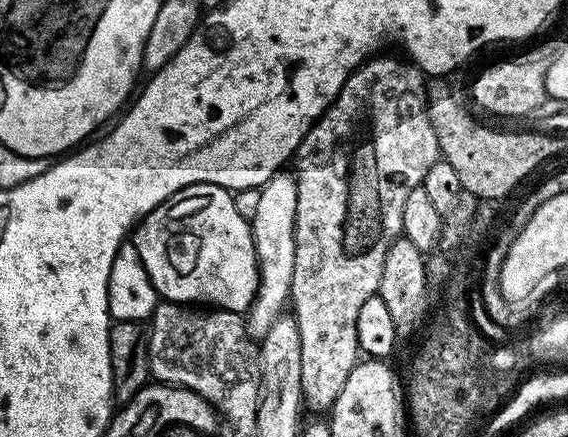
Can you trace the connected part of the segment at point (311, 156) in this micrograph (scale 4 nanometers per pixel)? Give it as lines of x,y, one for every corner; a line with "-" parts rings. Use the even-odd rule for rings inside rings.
378,53
359,65
344,81
340,93
330,102
329,109
314,122
312,129
300,141
298,154
292,160
292,174
298,181
296,189
296,269
292,269
292,285
290,286
289,306
299,326
301,372
300,385
305,406
314,411
329,412
336,397
340,397
340,389
344,389
344,381
348,381
348,373
360,361
358,338
356,337
356,317
360,317
360,309
368,297
378,294
380,273
384,273
384,257
388,257
388,249
402,235
402,218
404,217
404,201
408,201
408,193
422,185
424,173
432,169
432,165
440,157
436,133
432,129
432,121
426,112
427,80
423,72
405,58
393,59
387,53

